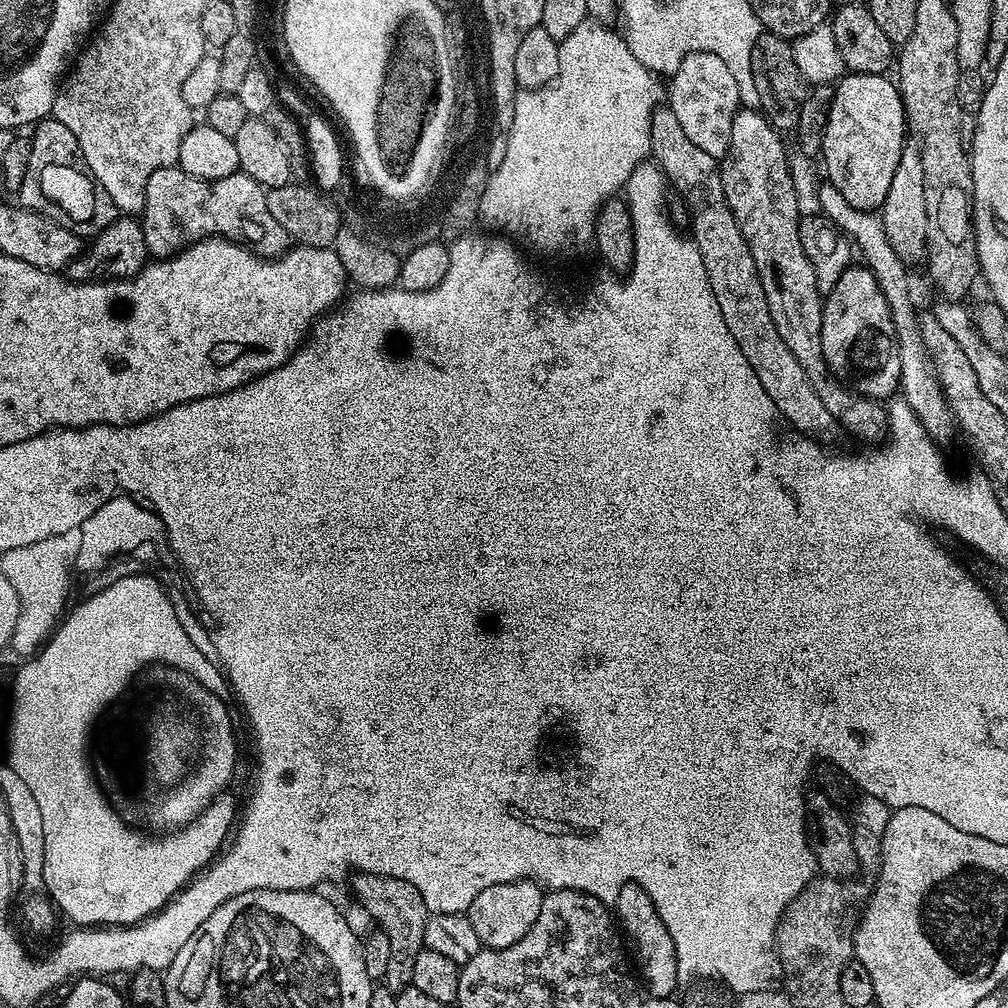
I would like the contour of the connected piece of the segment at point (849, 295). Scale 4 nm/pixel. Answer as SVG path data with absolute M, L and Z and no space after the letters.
M849 266L823 297L822 354L833 376L853 392L869 398L891 397L900 383L900 367L890 306L872 271L859 267Z

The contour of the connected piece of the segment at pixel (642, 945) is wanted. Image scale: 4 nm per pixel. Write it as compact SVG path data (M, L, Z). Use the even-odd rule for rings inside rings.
M637 884L624 886L616 899L614 912L618 917L619 927L630 945L630 952L634 957L634 964L638 969L638 976L643 987L645 989L648 987L652 996L672 996L675 988L678 988L674 942L662 918L658 918L656 908L652 904L652 899L646 894L646 890L642 890ZM638 967L640 967L640 972Z

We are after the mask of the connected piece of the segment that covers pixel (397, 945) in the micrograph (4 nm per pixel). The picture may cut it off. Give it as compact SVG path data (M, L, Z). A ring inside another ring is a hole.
M357 872L351 880L352 892L356 895L353 897L370 910L379 931L390 938L390 963L386 965L383 983L393 990L409 987L414 974L414 958L418 958L420 949L425 947L423 932L430 919L428 907L422 902L422 894L418 894L410 882L396 880L392 876Z

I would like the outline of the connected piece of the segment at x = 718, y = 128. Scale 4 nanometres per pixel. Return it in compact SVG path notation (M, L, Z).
M691 52L682 58L678 70L672 73L670 83L666 88L666 104L674 110L674 115L678 117L678 122L682 125L682 131L694 146L699 146L706 150L706 154L722 158L728 153L728 135L732 125L732 114L741 107L738 94L738 82L734 82L734 74L730 74L726 62L718 58L718 54L709 52Z

